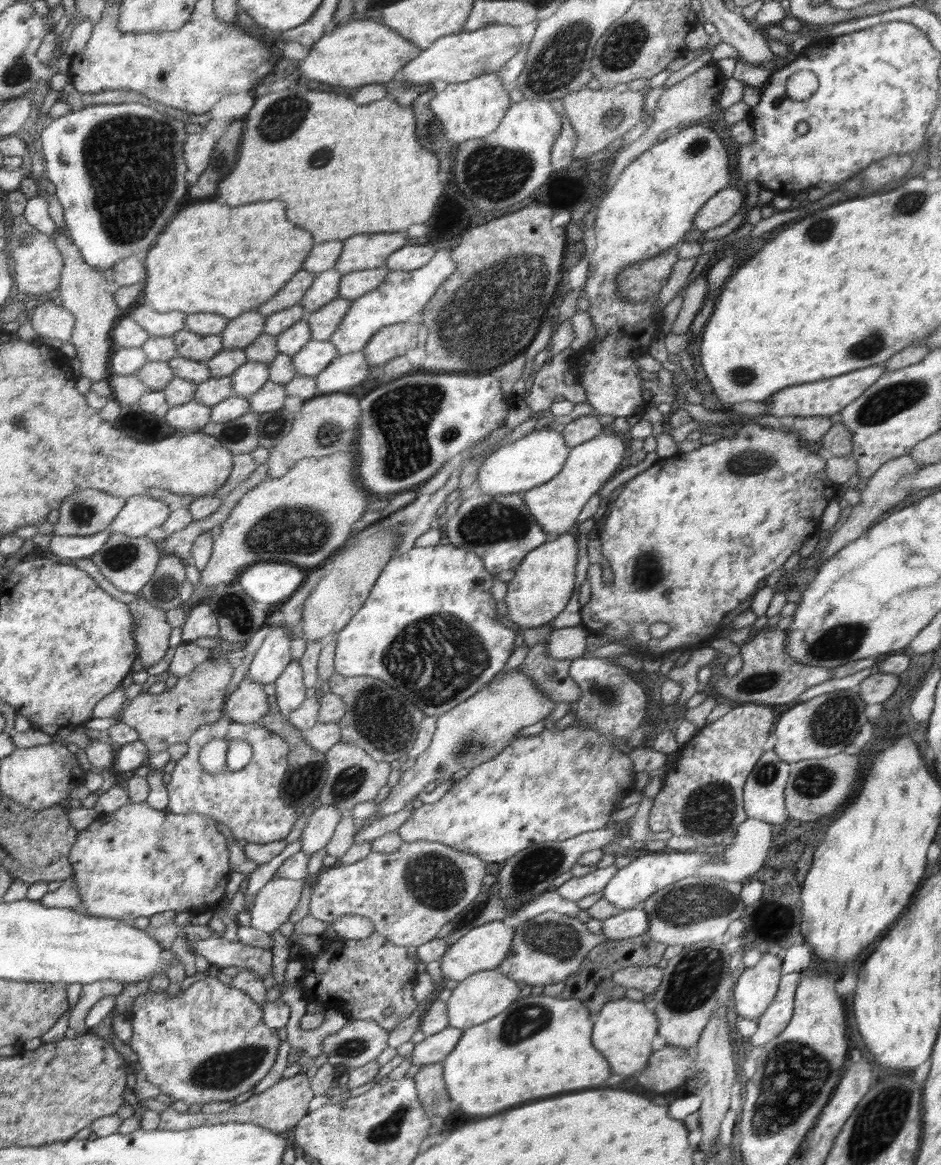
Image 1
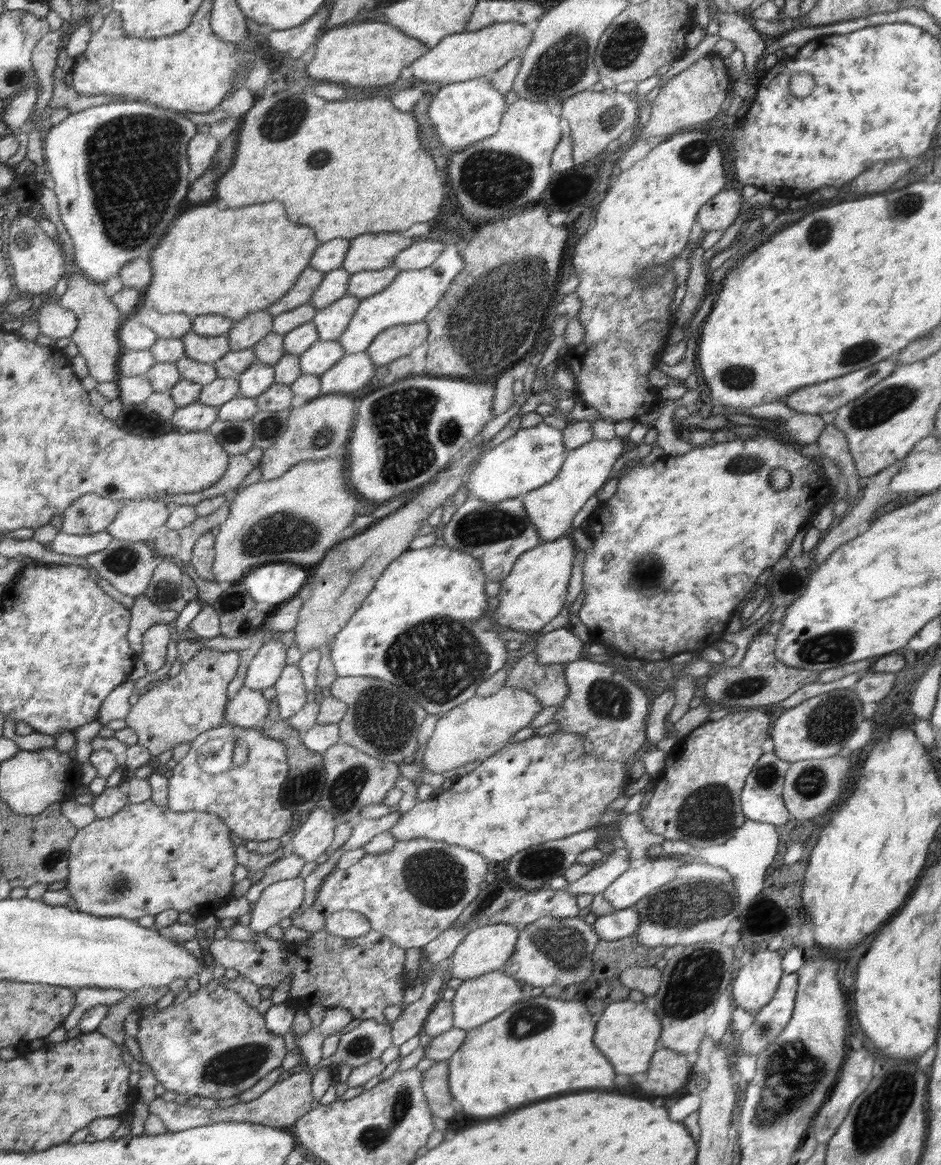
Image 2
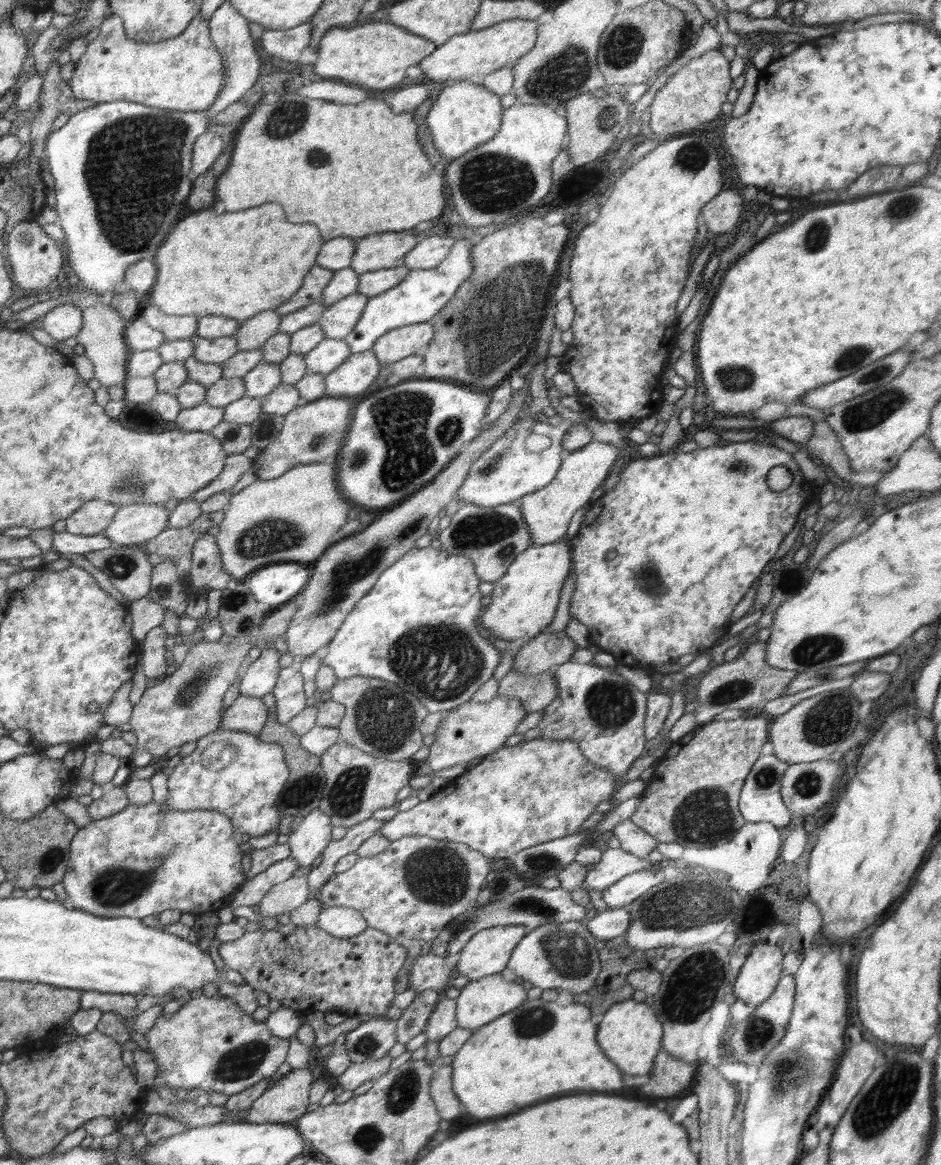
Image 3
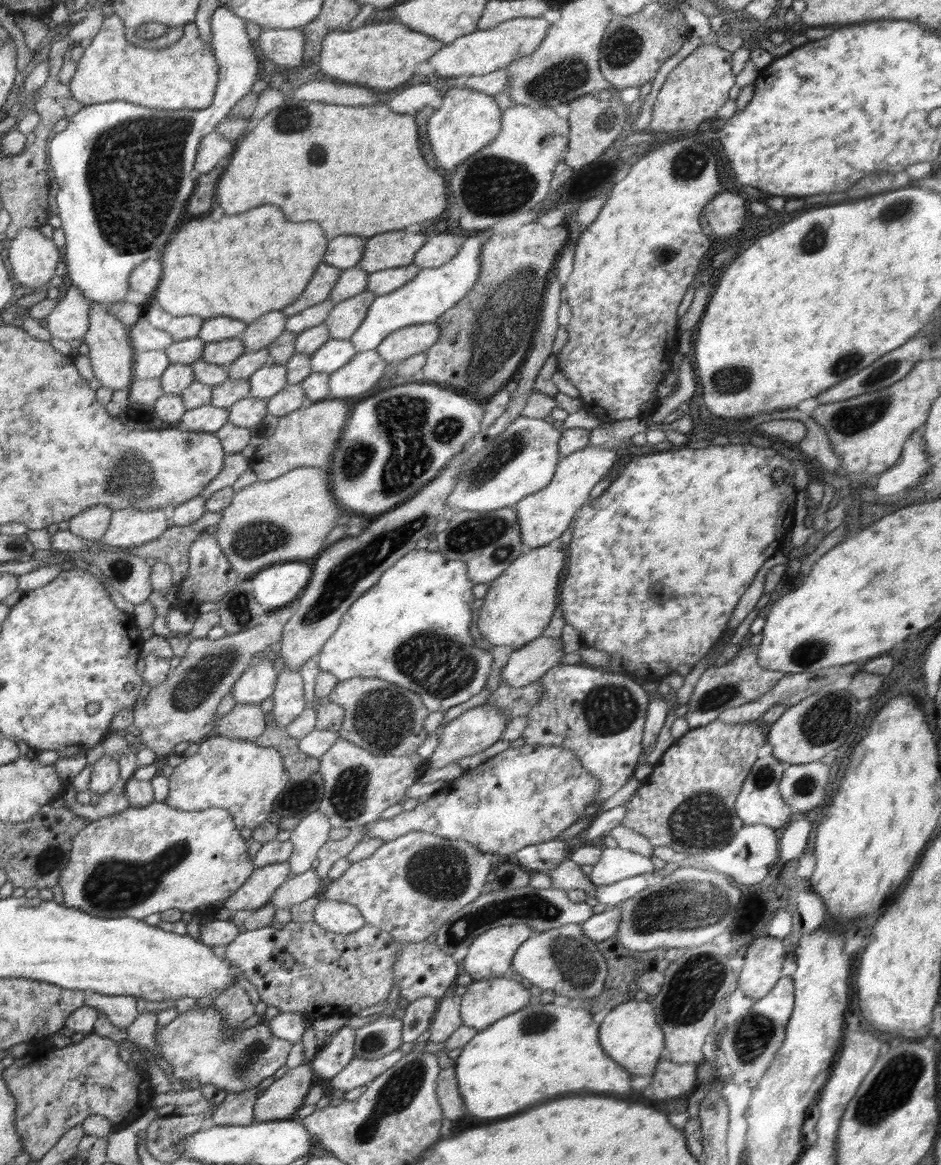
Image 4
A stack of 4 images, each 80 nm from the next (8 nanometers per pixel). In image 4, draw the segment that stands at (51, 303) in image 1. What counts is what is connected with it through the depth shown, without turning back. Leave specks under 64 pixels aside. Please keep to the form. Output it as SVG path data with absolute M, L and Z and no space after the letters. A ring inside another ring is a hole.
M71 286L58 305L46 317L46 328L54 338L60 340L81 339L90 329L91 302Z

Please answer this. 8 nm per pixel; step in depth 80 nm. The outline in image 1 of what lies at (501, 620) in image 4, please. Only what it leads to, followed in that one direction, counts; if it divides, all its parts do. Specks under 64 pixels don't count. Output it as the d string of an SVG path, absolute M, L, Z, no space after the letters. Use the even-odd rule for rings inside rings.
M572 532L561 534L558 539L548 541L541 545L539 549L532 550L523 559L519 569L516 570L515 578L507 584L508 590L504 602L508 605L508 613L503 617L504 620L523 630L536 628L546 624L546 622L550 623L550 620L554 620L566 608L566 604L572 596L576 564L578 564L578 548L576 548L576 540L574 540Z

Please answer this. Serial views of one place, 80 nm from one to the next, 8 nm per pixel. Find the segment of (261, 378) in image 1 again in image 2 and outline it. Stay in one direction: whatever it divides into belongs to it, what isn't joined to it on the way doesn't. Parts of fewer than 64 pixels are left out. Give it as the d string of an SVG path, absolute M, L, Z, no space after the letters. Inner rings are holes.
M258 360L250 364L237 379L238 397L255 398L255 396L260 396L260 393L272 383L276 383L273 365L264 364Z

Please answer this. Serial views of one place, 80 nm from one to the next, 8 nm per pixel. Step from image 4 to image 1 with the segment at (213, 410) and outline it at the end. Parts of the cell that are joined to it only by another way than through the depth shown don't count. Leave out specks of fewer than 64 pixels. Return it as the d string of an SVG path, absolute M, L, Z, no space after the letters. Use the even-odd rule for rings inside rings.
M192 399L183 405L171 407L171 409L163 416L164 420L175 429L181 428L199 428L211 420L212 406L204 403L196 402Z

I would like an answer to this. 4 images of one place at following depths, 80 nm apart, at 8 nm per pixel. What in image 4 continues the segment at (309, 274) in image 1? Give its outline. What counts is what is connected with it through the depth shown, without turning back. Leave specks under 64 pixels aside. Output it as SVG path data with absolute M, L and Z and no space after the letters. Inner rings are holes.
M329 264L320 266L320 270L314 271L312 278L300 296L281 311L289 317L293 314L302 313L304 309L318 305L319 302L328 300L331 290L338 284L340 276L342 276L342 269Z

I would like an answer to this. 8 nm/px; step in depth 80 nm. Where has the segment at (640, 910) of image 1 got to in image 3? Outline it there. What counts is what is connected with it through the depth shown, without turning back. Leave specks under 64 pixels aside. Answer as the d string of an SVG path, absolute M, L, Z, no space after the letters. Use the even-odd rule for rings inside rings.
M627 907L606 909L587 921L588 930L597 940L624 935L630 926L631 918Z

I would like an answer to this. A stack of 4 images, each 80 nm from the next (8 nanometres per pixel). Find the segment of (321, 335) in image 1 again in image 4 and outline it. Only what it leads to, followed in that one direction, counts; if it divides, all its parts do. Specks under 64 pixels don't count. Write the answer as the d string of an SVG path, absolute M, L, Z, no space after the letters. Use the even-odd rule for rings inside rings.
M366 290L334 305L324 322L328 327L330 338L349 339L363 323L368 307L375 298L376 294Z

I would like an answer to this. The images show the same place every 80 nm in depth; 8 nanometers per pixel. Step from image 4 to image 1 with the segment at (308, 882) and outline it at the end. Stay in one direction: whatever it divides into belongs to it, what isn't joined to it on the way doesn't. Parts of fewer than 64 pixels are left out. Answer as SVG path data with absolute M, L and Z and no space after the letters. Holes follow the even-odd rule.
M272 877L257 892L254 902L247 909L251 914L251 927L267 933L278 930L296 908L303 884L302 879Z

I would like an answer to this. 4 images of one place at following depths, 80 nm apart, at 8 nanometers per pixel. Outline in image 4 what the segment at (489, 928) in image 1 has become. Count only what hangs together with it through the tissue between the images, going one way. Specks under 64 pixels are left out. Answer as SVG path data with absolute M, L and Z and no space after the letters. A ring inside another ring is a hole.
M521 923L497 926L477 936L468 947L464 972L474 981L502 977L511 968L515 952L536 931Z

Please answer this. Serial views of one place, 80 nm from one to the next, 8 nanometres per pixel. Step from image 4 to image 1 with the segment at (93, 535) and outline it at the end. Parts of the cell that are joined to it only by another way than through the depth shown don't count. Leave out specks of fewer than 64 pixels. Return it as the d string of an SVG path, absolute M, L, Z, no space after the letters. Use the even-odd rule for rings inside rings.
M78 489L60 505L59 518L53 524L56 536L90 536L105 530L122 510L127 498L108 494L98 489Z

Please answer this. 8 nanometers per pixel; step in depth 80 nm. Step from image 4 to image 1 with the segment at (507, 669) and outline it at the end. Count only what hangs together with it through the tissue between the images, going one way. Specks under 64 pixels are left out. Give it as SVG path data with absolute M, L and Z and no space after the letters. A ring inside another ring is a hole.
M572 626L572 628L554 629L549 638L545 640L547 644L547 655L557 659L575 659L583 655L586 646L588 632L582 626Z

